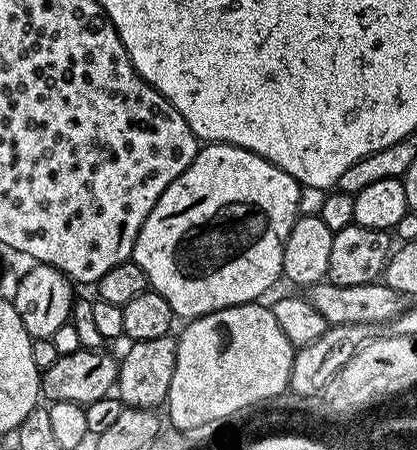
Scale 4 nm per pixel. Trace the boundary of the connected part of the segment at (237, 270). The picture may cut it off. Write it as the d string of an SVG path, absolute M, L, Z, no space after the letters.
M208 142L206 145L200 146L199 151L195 154L195 159L189 165L189 169L185 169L185 173L181 173L181 177L177 177L177 181L173 181L173 185L169 185L165 189L165 193L161 193L157 205L153 205L149 217L145 217L145 221L137 233L137 241L133 245L131 259L137 265L141 265L141 269L145 269L145 277L147 278L150 290L160 294L165 301L171 303L174 316L179 319L183 317L185 321L198 319L201 316L220 311L223 308L235 307L237 304L262 300L264 298L262 295L275 282L280 282L283 273L285 241L289 237L296 219L301 214L299 191L301 192L300 183L292 175L285 173L277 164L271 163L268 159L263 159L252 151L246 151L244 147L235 147L231 143Z

